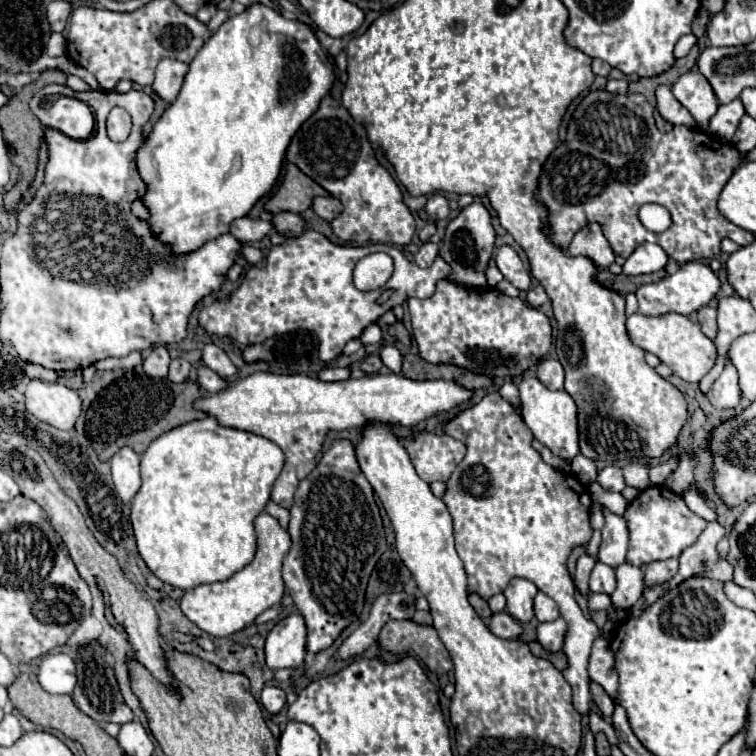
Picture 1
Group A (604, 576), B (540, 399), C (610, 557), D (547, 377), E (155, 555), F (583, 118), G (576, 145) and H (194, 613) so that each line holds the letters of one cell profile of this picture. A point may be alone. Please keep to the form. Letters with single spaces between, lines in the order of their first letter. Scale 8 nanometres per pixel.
A
B
C
D
E
F G
H

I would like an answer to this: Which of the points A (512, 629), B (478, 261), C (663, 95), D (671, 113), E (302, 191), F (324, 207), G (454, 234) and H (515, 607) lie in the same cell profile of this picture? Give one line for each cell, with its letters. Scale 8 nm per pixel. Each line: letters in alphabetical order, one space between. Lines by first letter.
A
B G
C D
E
F
H

